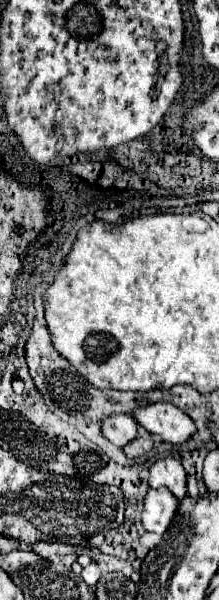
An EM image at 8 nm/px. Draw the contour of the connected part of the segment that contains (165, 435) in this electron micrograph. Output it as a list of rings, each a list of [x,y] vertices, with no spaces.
[[[157,402],[143,408],[135,408],[131,416],[147,432],[157,434],[163,442],[171,442],[171,444],[181,444],[189,440],[191,434],[197,430],[193,420],[169,402]]]

